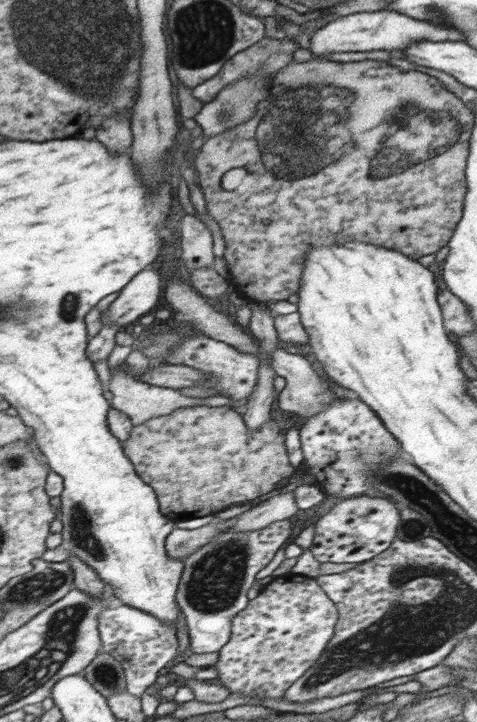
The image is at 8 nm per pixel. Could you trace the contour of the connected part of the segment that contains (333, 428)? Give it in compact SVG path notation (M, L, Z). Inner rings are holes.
M354 396L333 403L325 412L307 418L301 427L303 460L309 466L308 471L314 473L315 484L322 492L340 500L374 494L376 467L388 463L392 457L404 455L380 418Z

